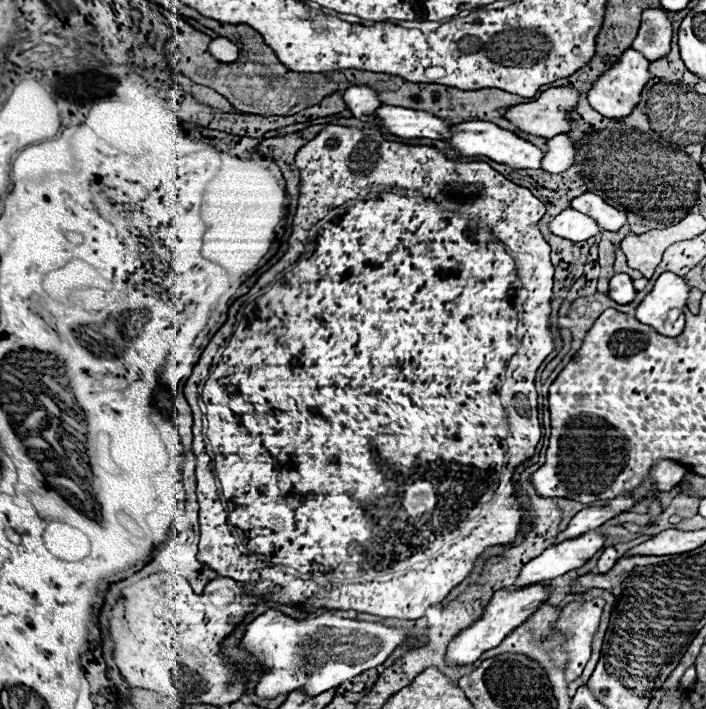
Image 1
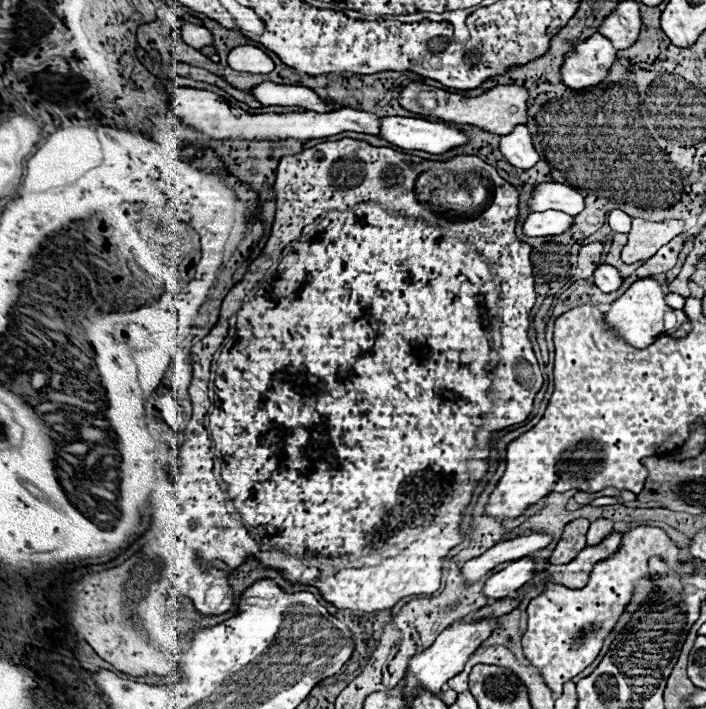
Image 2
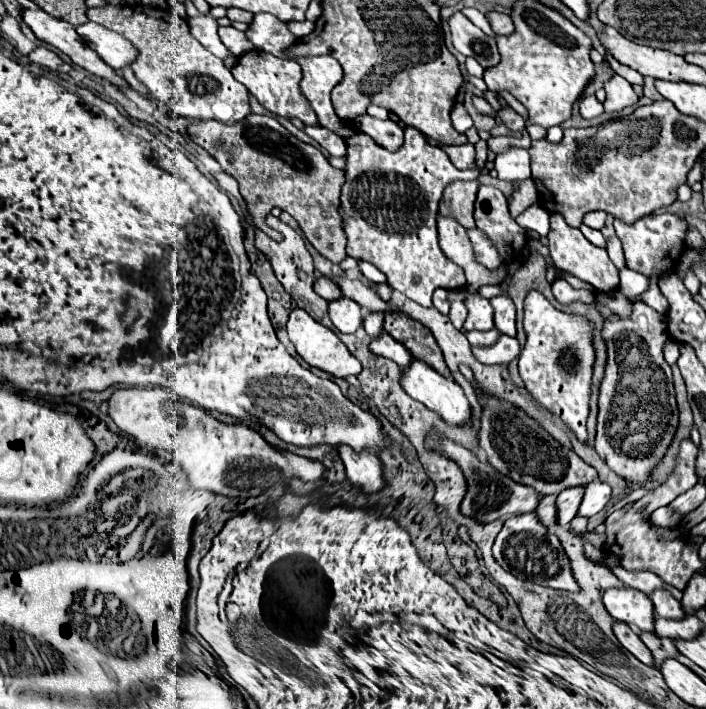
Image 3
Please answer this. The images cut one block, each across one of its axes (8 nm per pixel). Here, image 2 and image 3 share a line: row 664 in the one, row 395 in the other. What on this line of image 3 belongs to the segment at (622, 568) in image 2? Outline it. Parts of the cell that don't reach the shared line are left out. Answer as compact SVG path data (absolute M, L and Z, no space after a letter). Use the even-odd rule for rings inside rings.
M532 290L528 296L526 296L526 300L524 300L524 330L526 330L526 336L528 336L528 340L526 340L526 344L524 344L524 348L522 348L522 352L520 352L520 376L522 376L522 380L524 380L524 384L526 384L526 390L544 406L544 408L548 408L548 410L552 410L554 414L558 414L562 420L564 420L564 424L576 434L576 438L580 440L580 442L588 442L588 436L586 436L586 418L588 418L588 398L590 398L590 380L592 380L592 364L594 364L594 348L592 348L592 342L590 342L590 338L592 338L592 328L590 328L590 322L586 320L586 318L580 318L580 316L570 316L570 314L562 314L562 312L558 312L540 292L536 292L536 290Z

